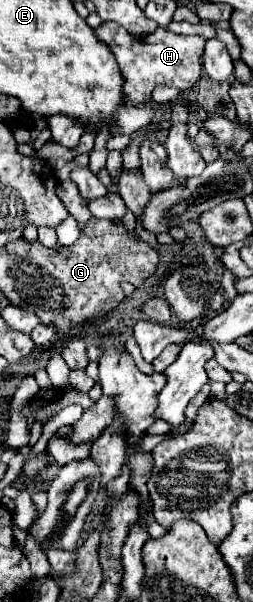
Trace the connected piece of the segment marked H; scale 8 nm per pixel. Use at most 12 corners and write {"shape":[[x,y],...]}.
{"shape":[[113,21],[95,35],[133,105],[155,85],[183,91],[203,73],[205,37],[157,27],[145,43]]}

